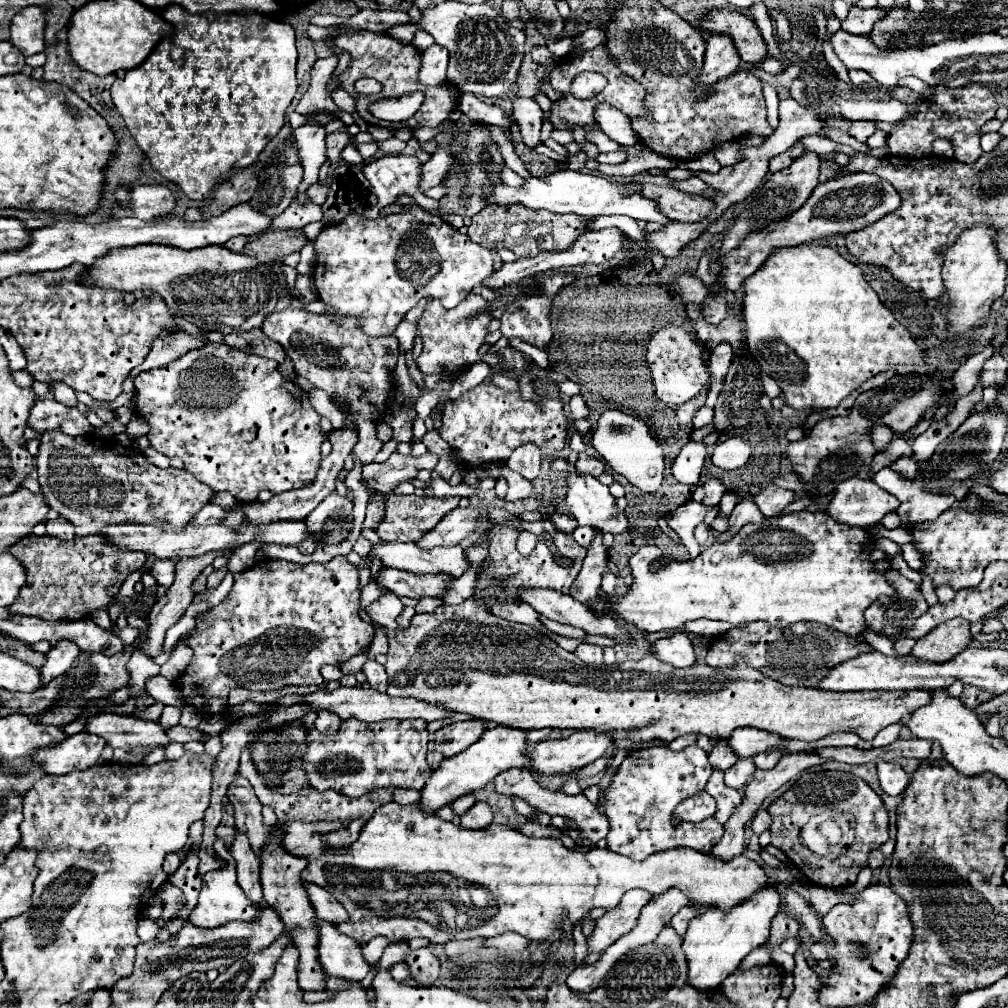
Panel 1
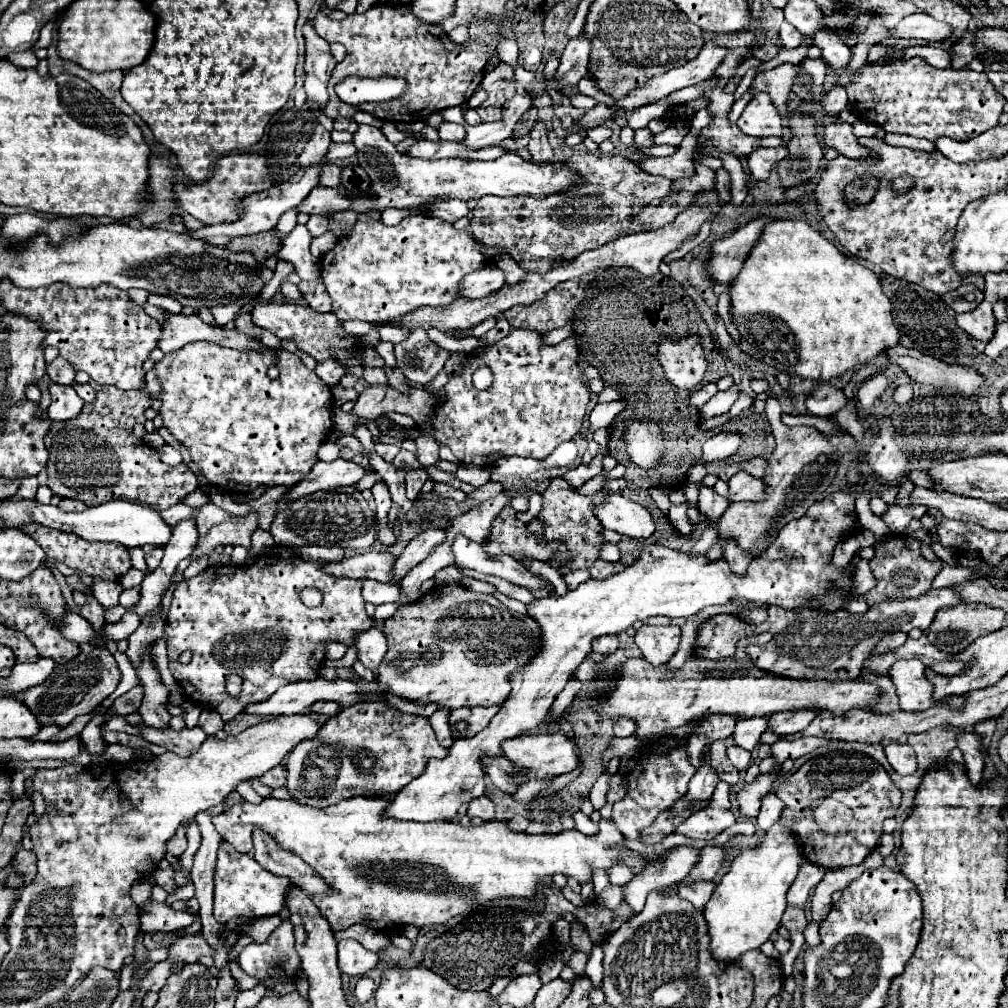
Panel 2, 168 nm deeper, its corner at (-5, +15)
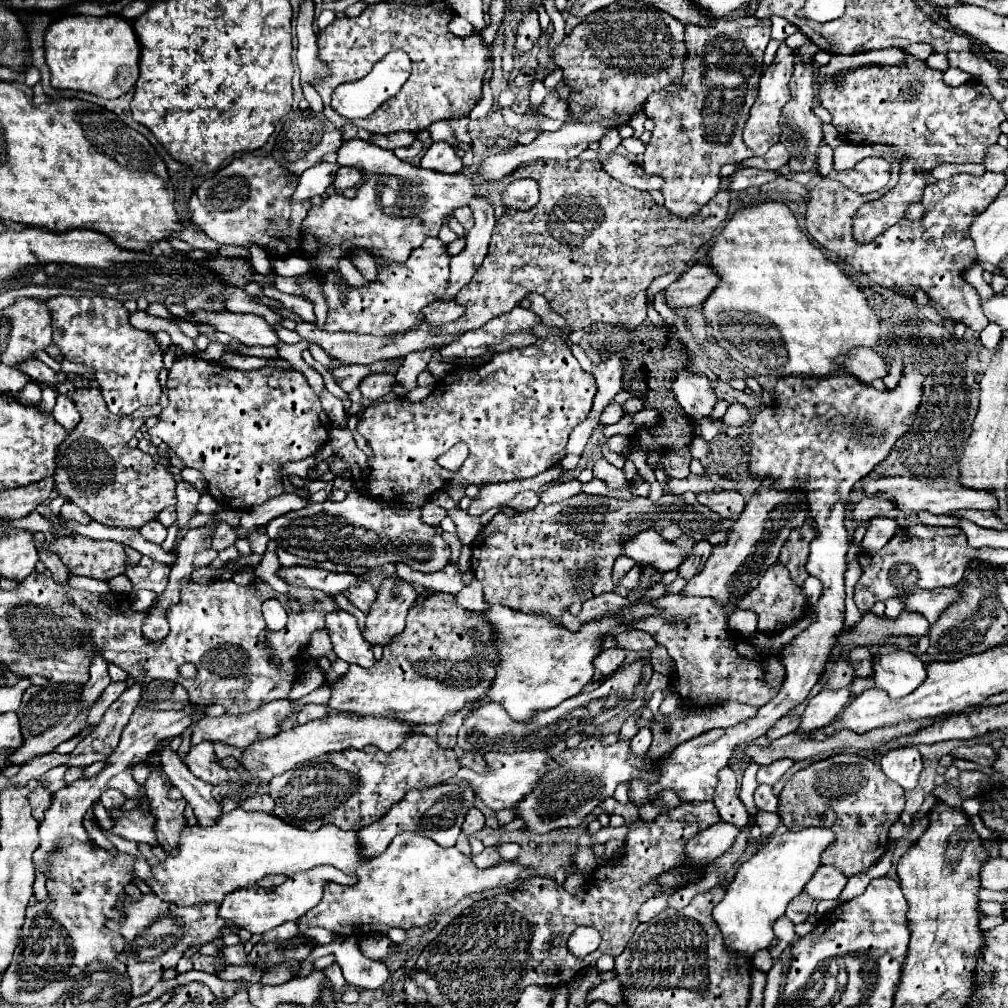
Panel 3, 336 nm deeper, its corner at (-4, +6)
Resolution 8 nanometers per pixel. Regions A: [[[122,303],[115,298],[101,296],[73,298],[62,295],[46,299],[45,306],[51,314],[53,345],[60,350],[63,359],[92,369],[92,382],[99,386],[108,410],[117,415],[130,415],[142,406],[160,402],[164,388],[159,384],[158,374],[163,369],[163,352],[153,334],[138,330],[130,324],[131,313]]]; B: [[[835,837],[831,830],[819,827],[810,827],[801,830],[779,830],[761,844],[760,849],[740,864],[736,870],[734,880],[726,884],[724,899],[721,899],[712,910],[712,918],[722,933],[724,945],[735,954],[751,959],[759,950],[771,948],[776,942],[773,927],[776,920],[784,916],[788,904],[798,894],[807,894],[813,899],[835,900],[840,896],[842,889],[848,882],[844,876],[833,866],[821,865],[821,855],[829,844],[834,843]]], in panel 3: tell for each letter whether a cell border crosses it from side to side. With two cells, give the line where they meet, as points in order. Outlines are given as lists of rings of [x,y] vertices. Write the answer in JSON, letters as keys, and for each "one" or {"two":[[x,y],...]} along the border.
{"A":"one","B":{"two":[[821,865],[803,886],[803,892]]}}

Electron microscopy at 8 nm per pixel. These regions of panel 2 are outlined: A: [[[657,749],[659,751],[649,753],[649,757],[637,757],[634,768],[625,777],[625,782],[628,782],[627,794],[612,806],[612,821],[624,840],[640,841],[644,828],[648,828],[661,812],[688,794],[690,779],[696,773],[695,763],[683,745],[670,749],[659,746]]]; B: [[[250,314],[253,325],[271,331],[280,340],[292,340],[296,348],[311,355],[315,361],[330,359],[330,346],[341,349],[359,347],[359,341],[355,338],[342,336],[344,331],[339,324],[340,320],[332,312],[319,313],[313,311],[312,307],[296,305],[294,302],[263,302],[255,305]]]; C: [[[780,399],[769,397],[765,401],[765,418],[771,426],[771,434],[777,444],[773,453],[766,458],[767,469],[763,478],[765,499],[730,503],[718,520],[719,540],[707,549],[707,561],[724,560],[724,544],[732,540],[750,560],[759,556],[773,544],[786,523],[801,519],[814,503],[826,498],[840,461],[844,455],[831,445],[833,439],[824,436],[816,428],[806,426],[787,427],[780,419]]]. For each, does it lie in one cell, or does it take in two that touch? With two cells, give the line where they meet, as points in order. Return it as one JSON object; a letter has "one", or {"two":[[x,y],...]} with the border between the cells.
{"A":"one","B":"one","C":"one"}

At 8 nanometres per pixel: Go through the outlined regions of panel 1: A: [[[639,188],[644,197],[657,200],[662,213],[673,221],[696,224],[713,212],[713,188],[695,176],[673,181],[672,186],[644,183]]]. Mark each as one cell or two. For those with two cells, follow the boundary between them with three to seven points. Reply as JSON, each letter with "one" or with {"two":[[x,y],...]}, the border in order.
{"A":{"two":[[672,187],[687,193],[712,197]]}}

